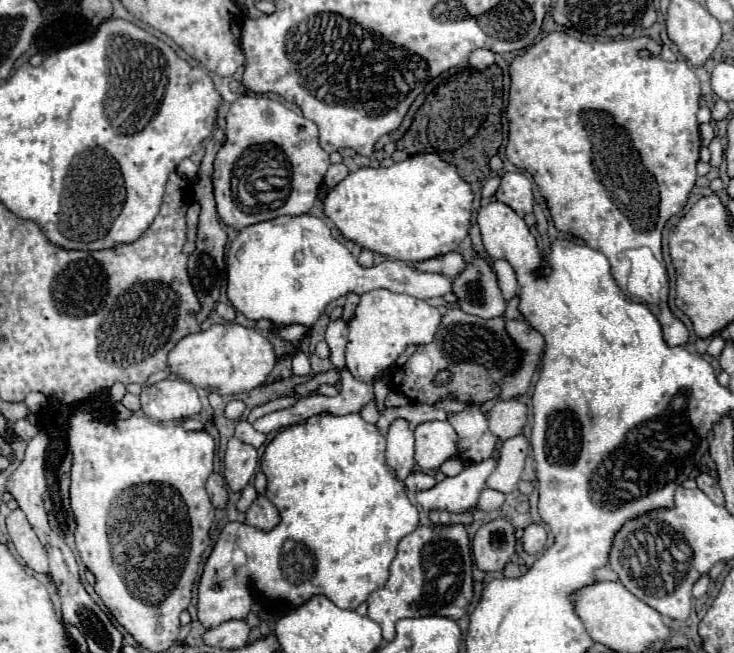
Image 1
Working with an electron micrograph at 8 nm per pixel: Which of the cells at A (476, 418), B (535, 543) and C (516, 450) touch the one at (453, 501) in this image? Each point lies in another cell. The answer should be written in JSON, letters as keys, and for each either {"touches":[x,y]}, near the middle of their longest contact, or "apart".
{"A":{"touches":[478,460]},"B":"apart","C":{"touches":[491,473]}}

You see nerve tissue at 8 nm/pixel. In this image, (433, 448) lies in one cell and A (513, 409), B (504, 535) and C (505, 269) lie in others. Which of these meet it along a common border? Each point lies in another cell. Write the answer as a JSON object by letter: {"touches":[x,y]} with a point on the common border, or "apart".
{"A":"apart","B":"apart","C":"apart"}

